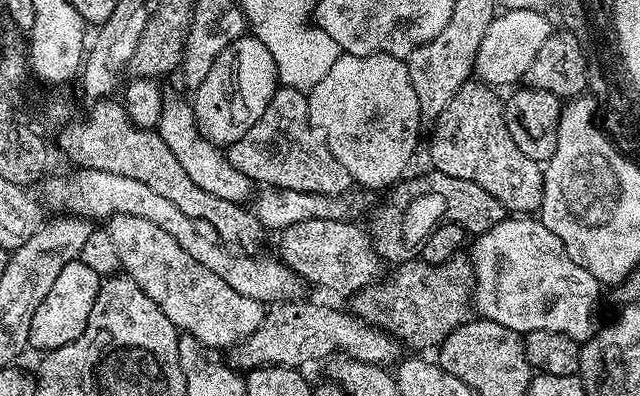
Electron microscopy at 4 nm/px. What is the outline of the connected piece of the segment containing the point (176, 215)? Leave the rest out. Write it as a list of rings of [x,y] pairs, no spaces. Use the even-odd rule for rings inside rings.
[[[74,168],[71,171],[67,178],[45,179],[46,200],[50,205],[60,206],[64,209],[61,211],[87,220],[95,220],[94,218],[109,220],[114,214],[140,216],[140,220],[149,220],[151,224],[156,224],[156,228],[164,228],[164,232],[168,232],[168,236],[172,236],[172,240],[176,240],[176,244],[180,244],[180,248],[184,248],[184,252],[188,252],[192,260],[204,264],[204,268],[216,272],[220,280],[236,288],[240,296],[248,296],[263,304],[297,302],[303,297],[303,279],[285,262],[277,257],[253,258],[250,255],[253,253],[239,252],[223,244],[207,222],[197,222],[184,216],[184,212],[180,212],[176,204],[171,204],[165,196],[160,196],[153,188],[140,184],[140,180],[131,180],[128,176],[116,176],[112,172],[99,170]]]

